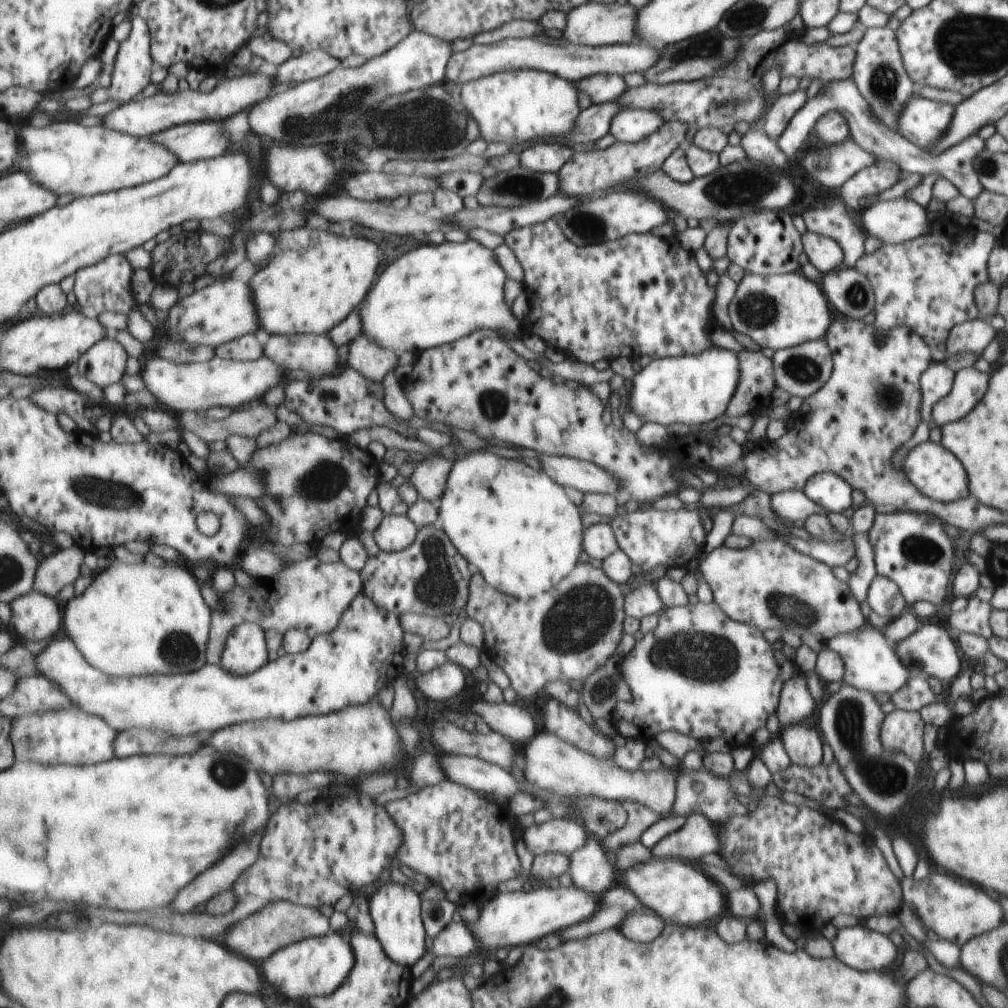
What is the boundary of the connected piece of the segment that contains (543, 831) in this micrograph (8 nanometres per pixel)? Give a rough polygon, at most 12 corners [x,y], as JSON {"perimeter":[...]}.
{"perimeter":[[575,820],[533,823],[520,838],[533,856],[568,857],[588,839]]}

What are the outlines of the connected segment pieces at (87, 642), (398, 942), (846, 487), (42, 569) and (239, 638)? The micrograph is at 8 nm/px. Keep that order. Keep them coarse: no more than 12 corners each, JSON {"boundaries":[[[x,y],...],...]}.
{"boundaries":[[[182,561],[115,562],[63,608],[111,676],[207,664],[213,612]],[[386,880],[367,898],[374,936],[410,969],[425,952],[419,898]],[[819,472],[801,489],[827,512],[851,506],[851,485]],[[87,550],[41,558],[33,590],[57,600],[81,576]],[[245,622],[229,636],[221,666],[237,676],[269,662],[267,633]]]}

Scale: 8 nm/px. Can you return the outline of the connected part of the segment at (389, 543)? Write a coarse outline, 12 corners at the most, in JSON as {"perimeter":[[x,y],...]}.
{"perimeter":[[385,515],[372,534],[379,551],[409,547],[418,530],[405,515]]}

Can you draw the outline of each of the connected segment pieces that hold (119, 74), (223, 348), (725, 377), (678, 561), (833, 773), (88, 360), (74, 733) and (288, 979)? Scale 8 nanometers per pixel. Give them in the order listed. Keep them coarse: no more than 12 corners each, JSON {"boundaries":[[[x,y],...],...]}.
{"boundaries":[[[132,19],[119,43],[108,88],[97,87],[92,104],[128,103],[151,83],[156,66],[152,32]],[[264,334],[222,344],[217,356],[251,362],[265,357]],[[736,353],[650,360],[622,405],[643,422],[707,424],[736,390]],[[691,510],[620,512],[618,549],[642,573],[705,556]],[[835,760],[790,763],[773,778],[830,809],[845,808],[853,792]],[[113,335],[77,363],[80,374],[107,388],[127,372],[128,349]],[[76,707],[13,720],[19,762],[92,765],[120,734]],[[341,932],[263,961],[287,998],[332,995],[356,963]]]}

